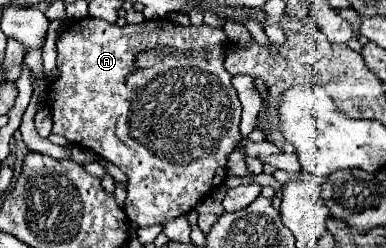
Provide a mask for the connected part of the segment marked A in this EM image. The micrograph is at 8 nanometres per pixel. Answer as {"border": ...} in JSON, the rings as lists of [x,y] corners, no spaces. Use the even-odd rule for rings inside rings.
{"border":[[[83,18],[83,20],[75,20],[67,26],[67,30],[61,34],[61,38],[57,40],[57,64],[61,70],[61,76],[57,82],[51,84],[51,94],[47,98],[47,106],[51,108],[53,114],[53,134],[67,138],[71,144],[89,148],[91,152],[99,154],[103,160],[119,166],[127,178],[127,200],[125,200],[125,212],[129,216],[129,220],[133,220],[139,228],[145,226],[153,226],[153,224],[163,224],[167,220],[173,220],[177,216],[187,214],[189,210],[193,210],[211,190],[219,188],[227,176],[227,156],[237,148],[237,144],[241,142],[241,132],[239,132],[239,122],[241,122],[241,102],[237,96],[237,90],[231,84],[231,74],[225,70],[223,66],[223,52],[229,44],[229,38],[225,36],[223,30],[215,30],[209,28],[205,24],[201,26],[175,26],[171,24],[167,18],[165,20],[143,20],[141,24],[125,24],[125,26],[117,26],[117,24],[107,24],[105,20],[97,20],[97,18]],[[151,50],[171,50],[171,54],[163,56],[157,60],[155,66],[149,68],[137,68],[137,56],[141,52],[151,52]],[[203,50],[203,56],[193,56],[191,52]]]}

